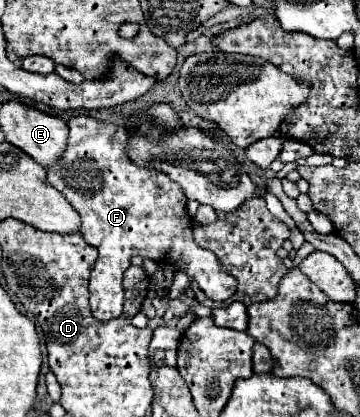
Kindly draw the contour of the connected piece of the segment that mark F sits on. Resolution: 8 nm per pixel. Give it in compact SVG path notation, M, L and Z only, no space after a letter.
M79 115L71 117L67 127L69 137L61 165L53 165L45 171L47 181L63 193L63 197L79 213L79 233L83 239L99 251L89 281L93 317L99 321L119 317L123 309L121 279L135 255L157 263L163 263L163 259L179 263L181 271L187 271L189 279L195 279L211 301L225 301L233 297L237 285L231 273L219 265L219 259L211 251L195 245L193 241L193 223L185 209L187 199L183 197L183 191L167 175L137 167L125 155L127 131L123 125Z

